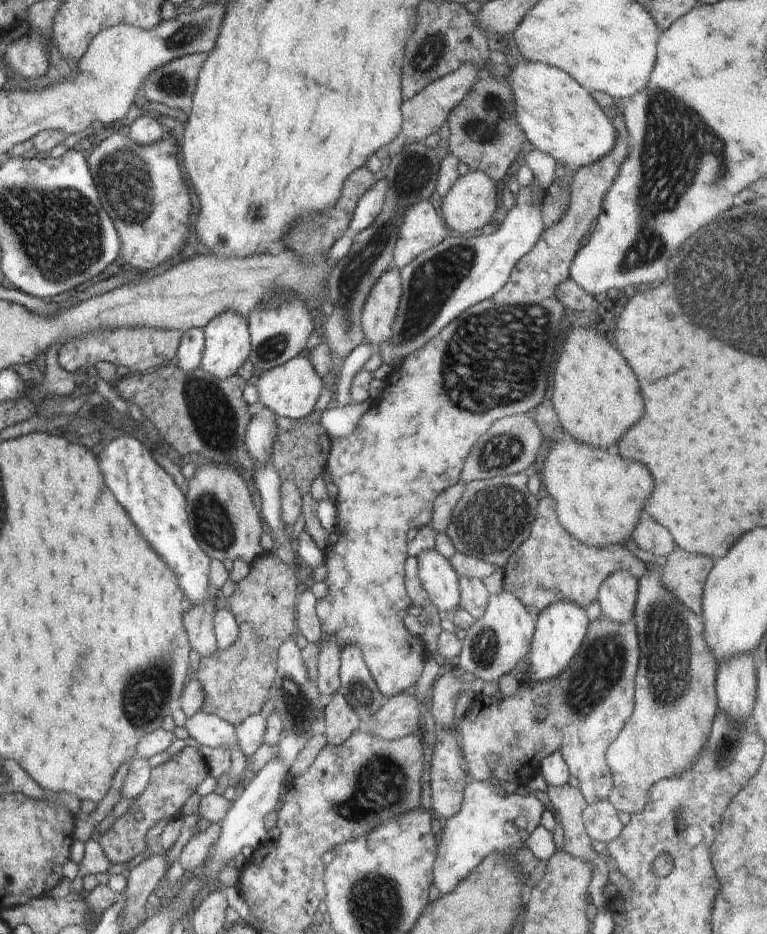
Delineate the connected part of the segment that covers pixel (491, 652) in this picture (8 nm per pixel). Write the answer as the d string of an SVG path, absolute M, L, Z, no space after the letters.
M503 590L490 594L486 612L468 628L461 642L460 654L453 664L461 672L470 672L486 682L498 682L502 676L515 669L520 660L528 659L534 631L535 620L512 592Z

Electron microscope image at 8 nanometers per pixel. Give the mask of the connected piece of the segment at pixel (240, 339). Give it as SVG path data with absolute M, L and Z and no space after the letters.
M226 310L218 314L203 328L205 334L205 349L202 355L201 368L218 379L226 379L236 375L238 368L250 356L250 328L249 320L242 318L234 310Z

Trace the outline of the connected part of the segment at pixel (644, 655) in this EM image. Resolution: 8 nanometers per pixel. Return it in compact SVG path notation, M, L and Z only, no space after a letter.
M646 557L646 560L646 572L644 572L639 579L639 589L632 618L634 624L637 626L640 656L640 664L638 664L638 672L636 672L636 692L634 692L634 702L636 702L636 704L634 704L634 714L630 716L630 720L626 722L626 726L620 730L620 734L616 736L616 740L614 740L614 742L608 746L608 750L606 750L606 762L613 778L612 792L607 800L610 801L610 804L614 806L617 811L625 811L629 815L644 810L644 806L646 806L646 802L648 802L648 792L650 792L650 788L659 781L658 778L664 780L676 776L676 774L682 774L682 772L686 772L686 770L692 766L692 762L698 758L700 748L702 748L702 746L706 744L706 740L708 740L708 734L710 734L714 716L716 716L716 712L719 710L717 707L718 698L715 687L719 663L716 656L714 656L710 650L706 650L708 644L704 644L704 638L702 638L702 636L704 636L704 618L702 615L696 616L694 612L690 612L672 592L668 592L668 590L664 588L659 574L661 563L649 557Z

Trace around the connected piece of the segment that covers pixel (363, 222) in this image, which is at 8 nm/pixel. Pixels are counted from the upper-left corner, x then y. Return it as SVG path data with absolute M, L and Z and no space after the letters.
M386 178L375 180L374 184L362 194L355 210L352 220L349 222L346 235L354 238L355 234L366 229L376 220L384 206L384 196L388 190Z

